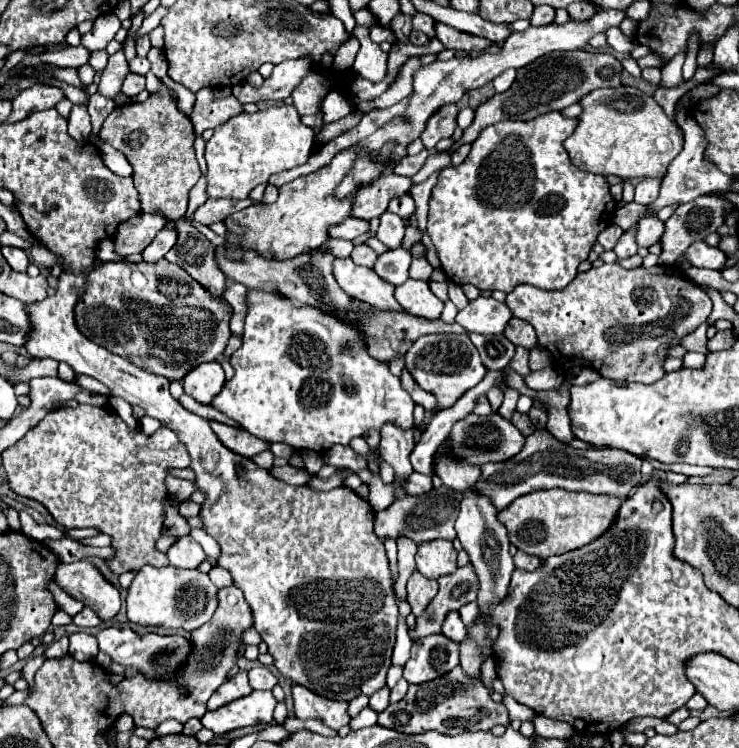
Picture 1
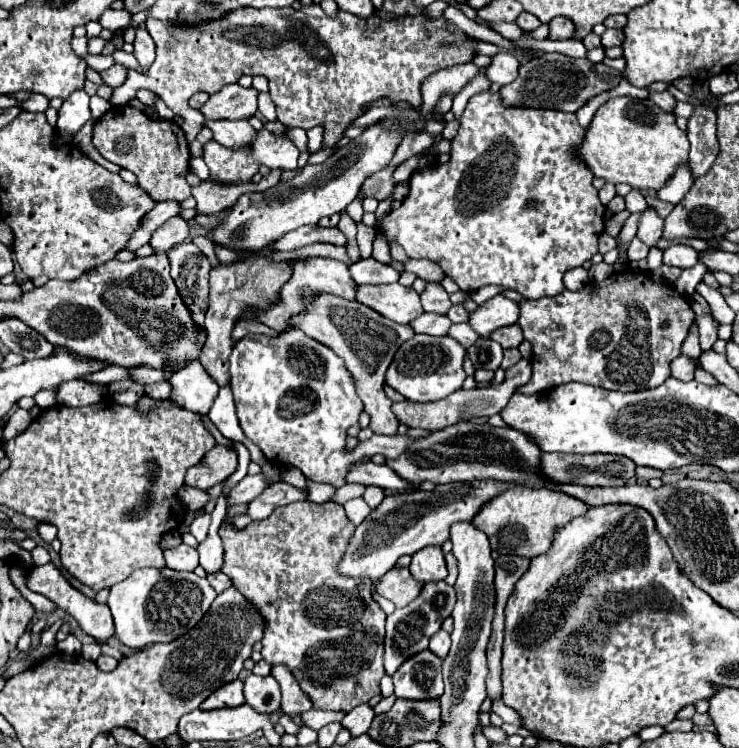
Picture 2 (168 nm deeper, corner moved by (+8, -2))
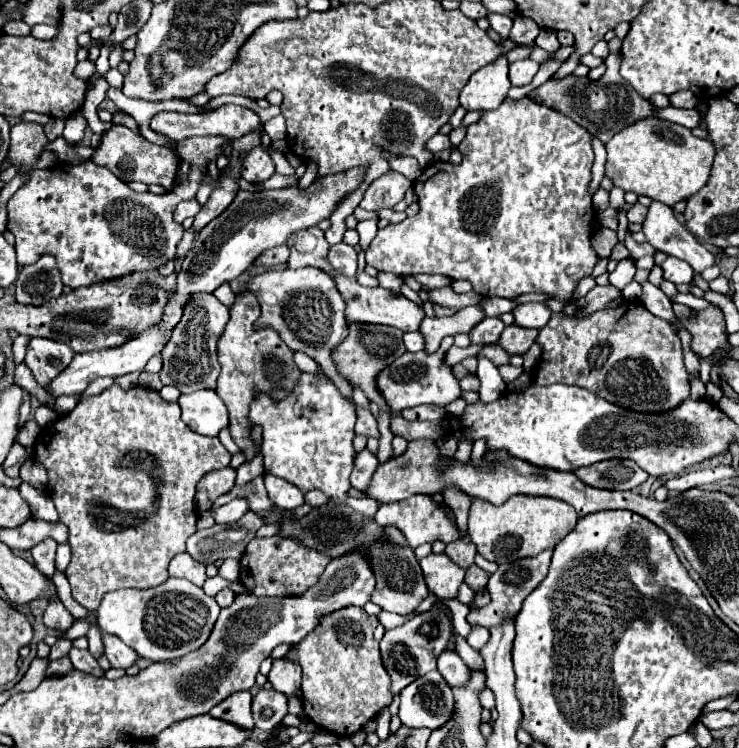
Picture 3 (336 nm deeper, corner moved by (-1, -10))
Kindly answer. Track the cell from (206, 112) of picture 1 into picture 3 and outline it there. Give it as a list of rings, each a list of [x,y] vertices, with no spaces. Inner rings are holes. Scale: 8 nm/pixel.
[[[254,146],[252,150],[248,150],[242,156],[240,174],[248,182],[260,182],[260,180],[266,180],[274,174],[274,162],[268,156],[264,146]]]

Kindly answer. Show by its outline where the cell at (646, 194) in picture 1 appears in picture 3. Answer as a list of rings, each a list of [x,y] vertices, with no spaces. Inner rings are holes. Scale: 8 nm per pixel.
[[[636,202],[634,206],[630,206],[630,210],[628,210],[628,222],[644,222],[644,218],[646,218],[646,214],[648,214],[648,208],[646,206],[642,206],[640,202]]]

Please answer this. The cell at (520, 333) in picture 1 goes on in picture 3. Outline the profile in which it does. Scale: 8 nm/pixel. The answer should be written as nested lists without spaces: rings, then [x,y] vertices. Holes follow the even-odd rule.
[[[506,326],[502,336],[500,336],[500,346],[508,352],[508,354],[524,354],[528,352],[528,348],[534,344],[538,330],[524,330],[518,326]]]

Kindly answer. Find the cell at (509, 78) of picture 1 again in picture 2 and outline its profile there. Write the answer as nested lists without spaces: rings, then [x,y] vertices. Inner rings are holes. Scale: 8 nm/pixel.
[[[499,52],[489,70],[487,70],[487,76],[491,78],[493,84],[499,84],[499,86],[505,86],[509,84],[511,80],[515,80],[515,74],[519,72],[519,66],[521,62],[513,56],[513,54],[507,54],[507,52]]]

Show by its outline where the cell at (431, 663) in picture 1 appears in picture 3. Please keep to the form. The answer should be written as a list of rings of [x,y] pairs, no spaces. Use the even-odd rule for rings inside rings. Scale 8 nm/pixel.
[[[432,670],[400,692],[400,720],[410,728],[438,728],[452,714],[454,696],[442,674]]]

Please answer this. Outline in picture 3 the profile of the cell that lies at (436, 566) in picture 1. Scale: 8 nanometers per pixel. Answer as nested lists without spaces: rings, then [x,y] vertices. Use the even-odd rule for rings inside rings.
[[[430,554],[420,560],[426,586],[440,600],[456,598],[458,588],[464,580],[464,570],[454,564],[446,554]]]

